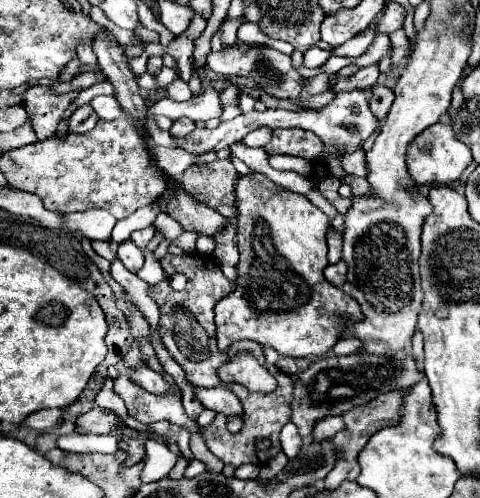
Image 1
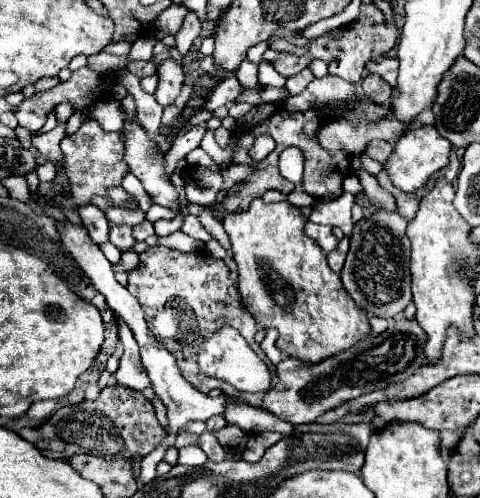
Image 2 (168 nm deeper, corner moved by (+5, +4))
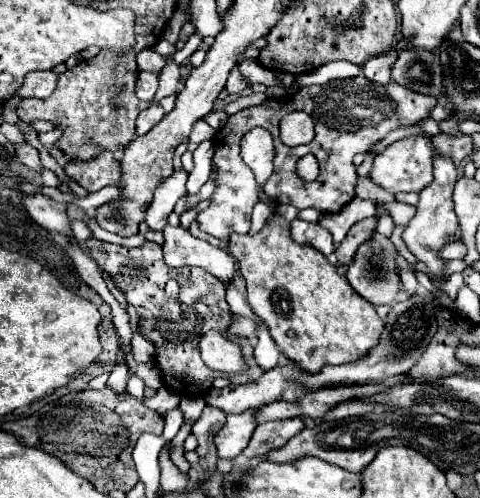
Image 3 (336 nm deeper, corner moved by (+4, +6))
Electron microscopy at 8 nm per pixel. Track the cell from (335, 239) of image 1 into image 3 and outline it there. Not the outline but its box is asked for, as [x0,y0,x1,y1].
[291,219,335,255]

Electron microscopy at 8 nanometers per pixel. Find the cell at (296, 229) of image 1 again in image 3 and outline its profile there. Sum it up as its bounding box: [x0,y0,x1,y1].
[229,215,385,373]

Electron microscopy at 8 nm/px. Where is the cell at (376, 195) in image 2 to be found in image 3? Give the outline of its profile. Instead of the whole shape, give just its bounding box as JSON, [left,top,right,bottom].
[383,201,415,227]

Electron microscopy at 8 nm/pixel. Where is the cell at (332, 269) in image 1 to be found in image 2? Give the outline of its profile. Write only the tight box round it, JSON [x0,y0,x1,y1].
[328,235,348,273]

